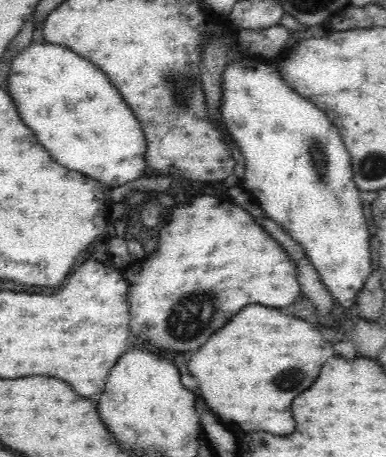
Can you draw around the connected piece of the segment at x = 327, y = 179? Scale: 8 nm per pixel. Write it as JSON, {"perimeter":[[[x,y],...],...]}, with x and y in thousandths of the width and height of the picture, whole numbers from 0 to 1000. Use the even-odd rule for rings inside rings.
{"perimeter":[[[663,123],[585,138],[570,162],[570,256],[596,300],[632,335],[637,379],[627,400],[637,418],[663,431],[699,479],[725,488],[772,532],[782,532],[860,652],[878,654],[904,674],[920,667],[922,650],[959,602],[959,514],[938,466],[933,418],[912,396],[907,339],[855,260],[798,217],[767,208],[769,201],[715,164],[715,147],[720,138],[663,133]]]}

